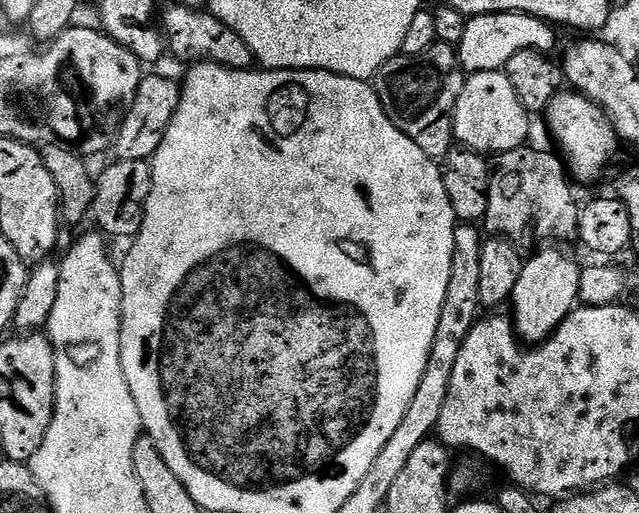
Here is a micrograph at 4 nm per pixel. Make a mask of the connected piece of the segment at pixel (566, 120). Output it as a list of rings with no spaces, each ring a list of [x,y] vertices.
[[[567,90],[558,93],[545,112],[549,118],[549,128],[557,139],[560,155],[567,165],[574,181],[582,180],[589,184],[605,172],[605,167],[617,156],[619,135],[607,113],[602,111],[593,100],[578,92]]]

